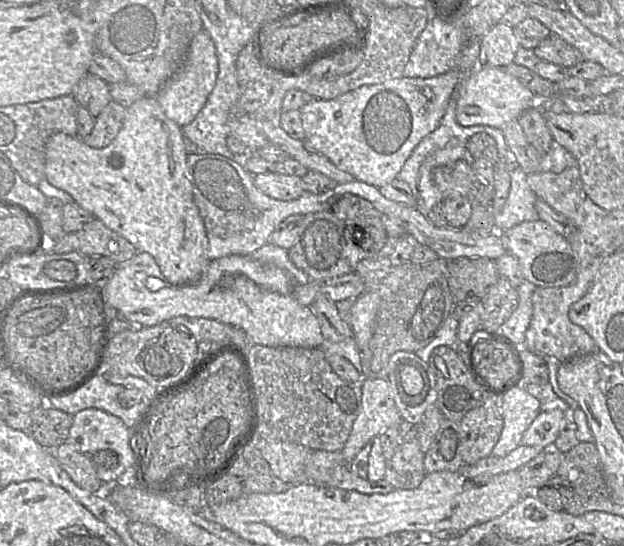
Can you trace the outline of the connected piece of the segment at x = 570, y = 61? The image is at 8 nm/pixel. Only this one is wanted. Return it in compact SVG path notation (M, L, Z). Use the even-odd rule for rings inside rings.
M550 35L544 39L538 47L533 49L533 52L541 61L565 68L574 67L585 60L577 49L556 35Z

